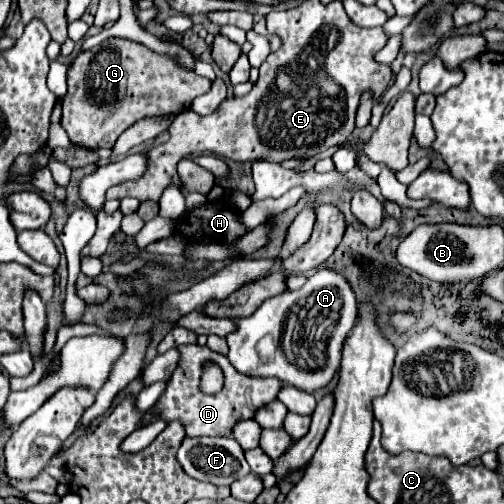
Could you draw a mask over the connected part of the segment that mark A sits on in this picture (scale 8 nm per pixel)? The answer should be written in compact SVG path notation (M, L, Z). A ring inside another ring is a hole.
M322 266L308 282L294 292L268 298L250 318L236 320L238 330L226 340L230 346L230 364L246 376L274 376L288 386L296 386L304 392L316 392L332 382L340 366L340 348L356 324L356 296L352 286L334 268ZM284 332L292 332L292 358L288 358L282 346ZM270 336L276 354L266 358L260 342Z

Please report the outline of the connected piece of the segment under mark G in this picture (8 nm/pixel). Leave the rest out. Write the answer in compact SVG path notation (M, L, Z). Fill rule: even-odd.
M108 38L100 46L94 46L86 52L80 52L68 70L68 92L62 102L62 128L66 130L72 144L98 150L112 148L118 136L130 128L134 122L146 116L158 114L178 114L188 110L196 96L202 96L210 90L212 80L198 76L196 72L180 66L172 56L156 54L144 44L124 40L124 38Z

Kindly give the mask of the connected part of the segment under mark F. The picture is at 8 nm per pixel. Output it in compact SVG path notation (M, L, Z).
M186 436L176 452L176 460L180 462L180 466L184 468L184 472L200 482L210 482L214 486L230 486L234 480L244 478L250 474L250 466L244 458L244 450L240 448L240 444L228 436L228 438L210 438L210 436L198 436L198 438L190 438Z

